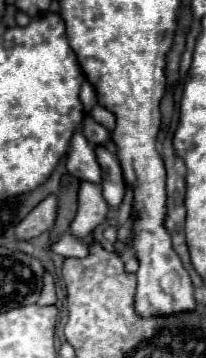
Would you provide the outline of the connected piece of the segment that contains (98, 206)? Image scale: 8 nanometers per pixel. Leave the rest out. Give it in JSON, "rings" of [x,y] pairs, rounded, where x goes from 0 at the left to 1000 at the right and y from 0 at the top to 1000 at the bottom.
{"rings":[[[403,508],[383,525],[383,587],[345,620],[345,654],[383,670],[442,659],[519,603],[519,570],[481,514]]]}

